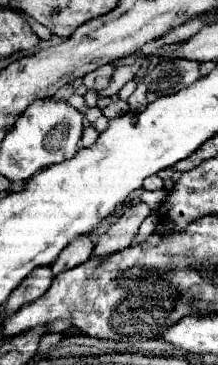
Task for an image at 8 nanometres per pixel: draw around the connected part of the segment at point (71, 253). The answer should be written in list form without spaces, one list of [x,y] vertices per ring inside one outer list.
[[[78,237],[78,241],[70,241],[70,245],[66,245],[66,249],[62,249],[62,253],[58,255],[58,261],[54,261],[52,273],[58,275],[76,265],[82,265],[84,261],[90,259],[92,249],[94,249],[94,241],[90,237]]]

